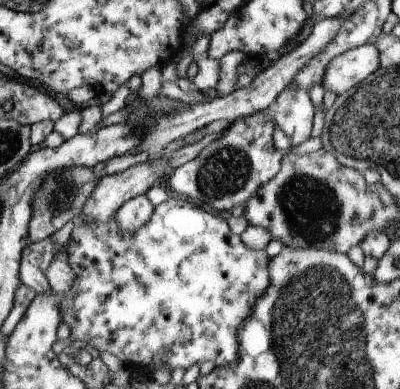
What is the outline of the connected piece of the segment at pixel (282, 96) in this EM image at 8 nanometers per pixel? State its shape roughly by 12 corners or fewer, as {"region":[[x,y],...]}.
{"region":[[289,83],[270,107],[291,147],[307,140],[313,106]]}

